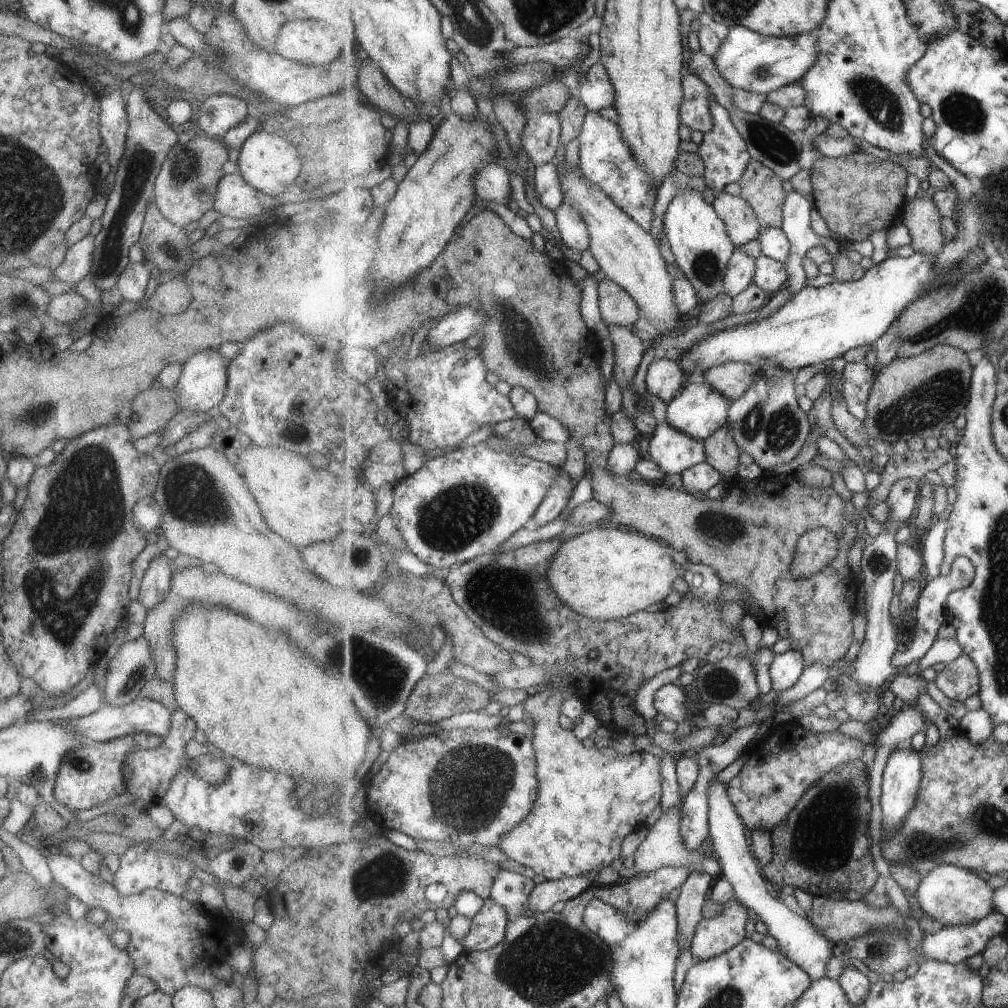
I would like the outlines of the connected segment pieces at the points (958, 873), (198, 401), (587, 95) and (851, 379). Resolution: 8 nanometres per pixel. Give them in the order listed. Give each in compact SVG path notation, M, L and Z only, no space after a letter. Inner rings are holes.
M940 863L931 873L923 877L916 896L922 910L944 926L971 925L998 911L994 902L995 892L996 890L984 878L972 872L972 869Z
M215 350L200 351L184 363L176 390L179 410L213 412L226 394L230 360Z
M603 62L596 63L580 80L577 95L590 111L617 106L617 88L608 67Z
M863 362L839 365L839 378L845 388L850 410L862 420L869 415L869 400L876 378Z

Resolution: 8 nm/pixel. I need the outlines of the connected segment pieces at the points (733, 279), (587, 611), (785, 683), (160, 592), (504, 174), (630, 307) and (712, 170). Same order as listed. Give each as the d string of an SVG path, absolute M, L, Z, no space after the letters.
M737 247L726 279L728 294L736 298L749 288L757 275L757 262L758 259L750 256L744 247Z
M615 525L601 526L564 541L552 563L550 580L565 604L576 612L594 620L623 619L674 592L676 571L683 565L674 559L673 553L678 551L660 537Z
M792 647L779 654L771 668L774 690L780 694L793 687L806 670L807 660L802 650Z
M164 553L149 560L138 598L147 610L171 596L170 564L172 560L168 559Z
M498 163L487 164L477 175L477 192L486 201L505 204L512 198L512 176L509 170Z
M614 279L601 282L601 308L605 319L612 325L635 325L643 316L635 296Z
M717 97L713 100L713 115L715 127L709 133L704 134L699 153L703 156L707 166L705 178L708 188L714 189L714 192L720 196L726 190L728 184L732 184L732 182L740 183L753 156L749 151L747 140L736 126L730 110Z

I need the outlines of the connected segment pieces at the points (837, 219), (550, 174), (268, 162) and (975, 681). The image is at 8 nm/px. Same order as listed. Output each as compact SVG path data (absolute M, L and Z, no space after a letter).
M863 150L838 158L822 156L820 160L814 162L812 169L816 206L826 219L831 232L844 242L868 240L876 230L888 229L896 225L900 218L903 219L906 204L909 202L909 198L906 196L908 178L910 178L910 174L904 166L900 166L890 159L880 159Z
M552 161L537 168L535 178L535 188L540 200L546 208L553 212L564 204L565 192L563 189L563 180L560 180L560 172L556 161Z
M264 130L252 133L233 158L238 165L238 172L248 184L267 195L279 197L299 177L303 164L300 153L288 139Z
M964 653L938 673L936 683L950 698L959 701L968 700L970 696L979 694L982 688L979 664Z

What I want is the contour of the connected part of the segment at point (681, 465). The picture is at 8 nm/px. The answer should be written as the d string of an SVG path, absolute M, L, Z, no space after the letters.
M654 396L652 400L656 400L653 413L659 420L649 448L652 459L661 464L668 475L682 475L685 470L706 461L707 441L673 427L669 421L669 403Z

